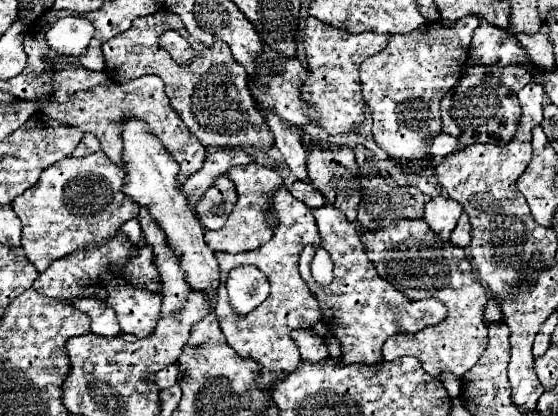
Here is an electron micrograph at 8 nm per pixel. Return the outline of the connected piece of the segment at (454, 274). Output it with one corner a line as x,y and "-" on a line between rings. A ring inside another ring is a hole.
398,220
388,228
366,232
362,240
366,244
368,258
376,264
382,278
412,300
436,298
448,310
448,316
438,326
428,326
416,334
396,334
388,338
382,348
384,360
414,356
422,362
424,372
438,380
442,372
462,378
488,346
488,330
484,324
484,306
488,304
488,294
472,274
466,252
452,246
452,242
440,240
424,220
-
424,244
436,244
436,248
424,248

